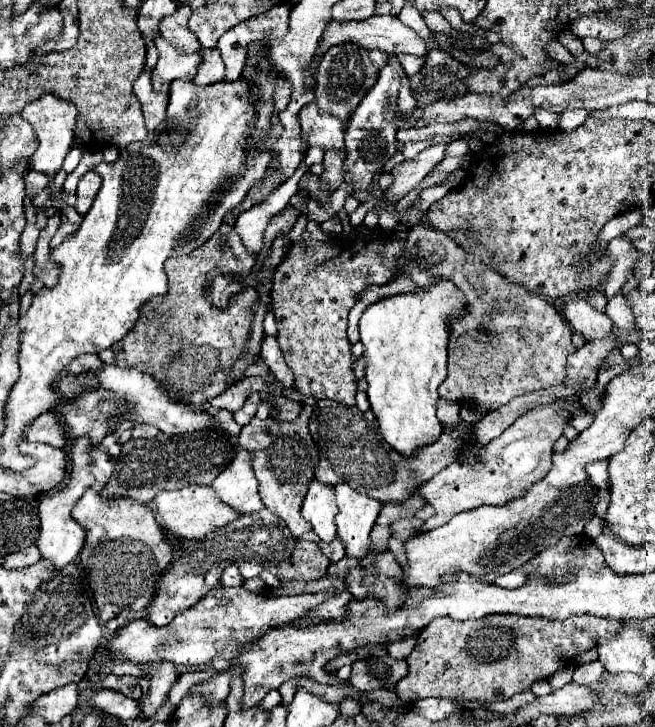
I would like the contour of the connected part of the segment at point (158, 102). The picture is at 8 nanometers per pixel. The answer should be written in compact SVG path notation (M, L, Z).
M145 70L135 80L133 92L141 102L147 130L157 132L165 122L165 110L167 110L167 104L169 104L169 88L155 92L153 86L151 86L151 70Z

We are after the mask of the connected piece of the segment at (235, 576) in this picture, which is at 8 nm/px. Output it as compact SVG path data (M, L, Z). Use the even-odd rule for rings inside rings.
M225 568L219 586L229 588L229 586L241 586L241 584L243 584L243 578L241 578L239 570L237 570L237 568Z

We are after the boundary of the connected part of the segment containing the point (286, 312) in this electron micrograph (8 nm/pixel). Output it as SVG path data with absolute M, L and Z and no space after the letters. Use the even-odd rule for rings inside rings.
M381 228L371 230L371 236L351 238L345 234L331 234L329 240L315 240L309 230L303 232L303 240L291 246L287 260L275 272L275 284L271 288L271 310L279 328L279 344L283 348L287 366L295 374L295 388L305 396L317 396L319 400L331 398L341 404L353 406L357 392L357 378L349 378L349 366L353 362L352 344L347 337L347 320L349 310L355 306L357 298L363 294L367 286L385 286L399 270L405 268L413 258L393 256L393 252L403 250L405 238L399 238L395 230L385 232Z

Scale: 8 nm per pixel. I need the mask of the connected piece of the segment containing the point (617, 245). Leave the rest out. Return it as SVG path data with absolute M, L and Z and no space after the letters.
M613 238L609 242L609 256L613 264L611 264L609 274L605 276L603 294L607 298L613 298L621 292L621 286L633 276L639 256L627 238Z

